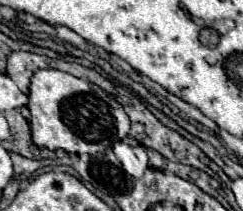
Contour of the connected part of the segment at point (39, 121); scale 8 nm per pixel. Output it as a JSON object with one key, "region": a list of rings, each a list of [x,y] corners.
{"region":[[[39,69],[33,73],[27,107],[31,111],[31,137],[37,147],[97,155],[129,135],[129,117],[111,93],[57,69]]]}

